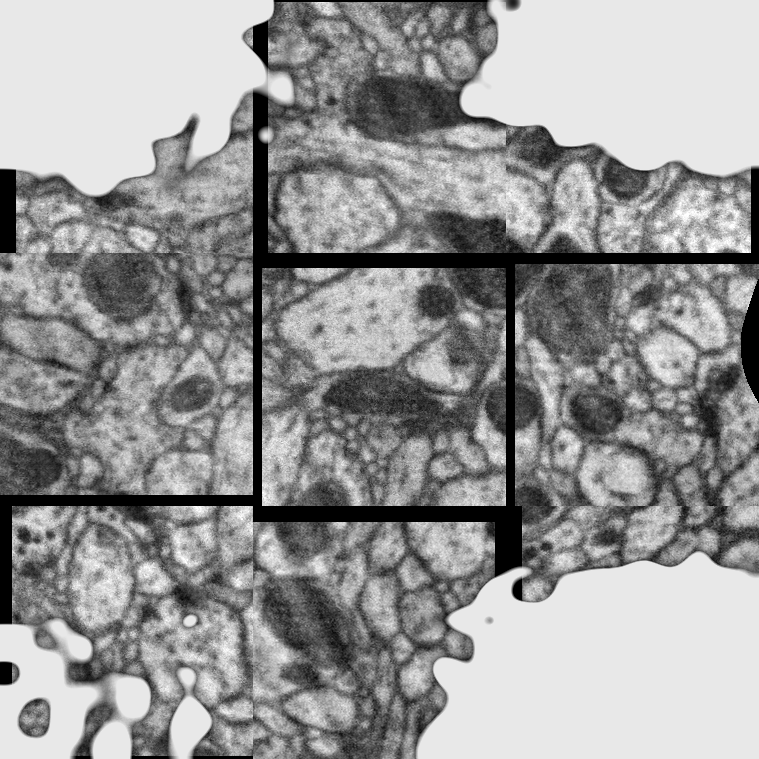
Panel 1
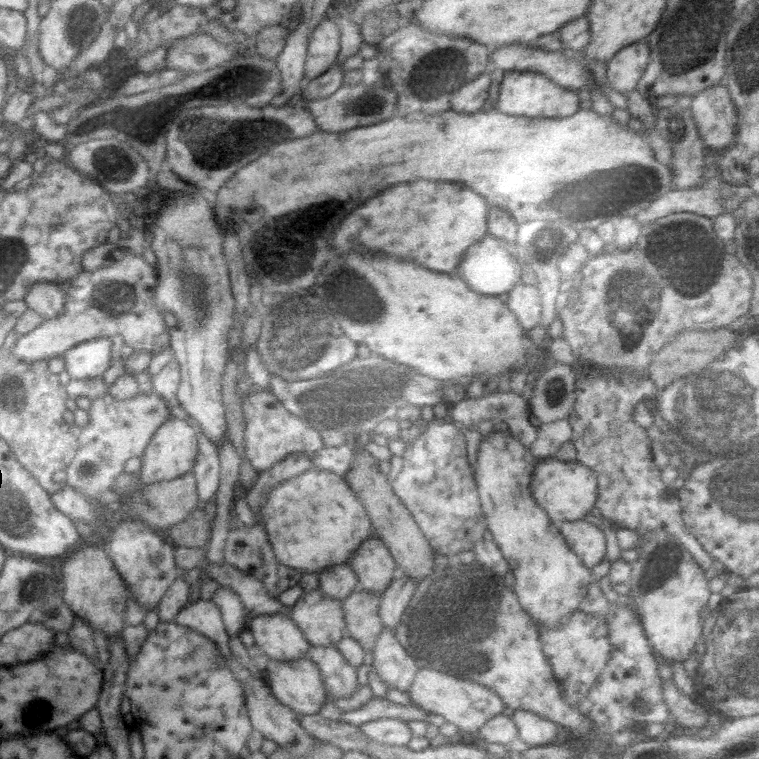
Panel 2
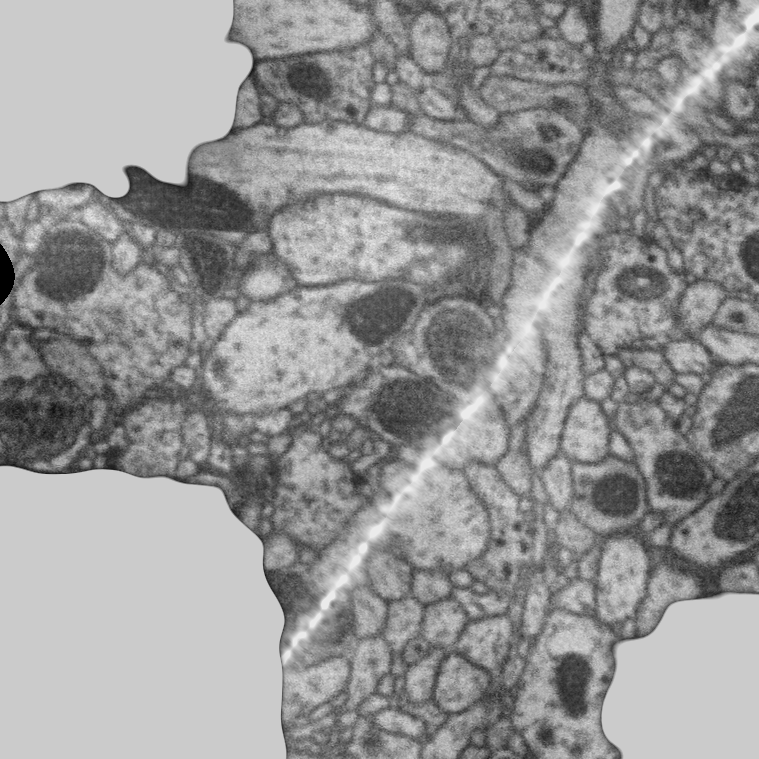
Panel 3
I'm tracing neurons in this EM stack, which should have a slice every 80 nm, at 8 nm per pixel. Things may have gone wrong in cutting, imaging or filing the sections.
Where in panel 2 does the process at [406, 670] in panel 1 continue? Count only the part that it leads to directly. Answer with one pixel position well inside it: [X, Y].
[339, 678]

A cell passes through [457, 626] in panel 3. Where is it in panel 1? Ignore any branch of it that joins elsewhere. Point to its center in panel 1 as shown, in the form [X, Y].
[424, 618]

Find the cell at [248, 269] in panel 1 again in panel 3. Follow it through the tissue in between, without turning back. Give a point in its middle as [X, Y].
[220, 312]

